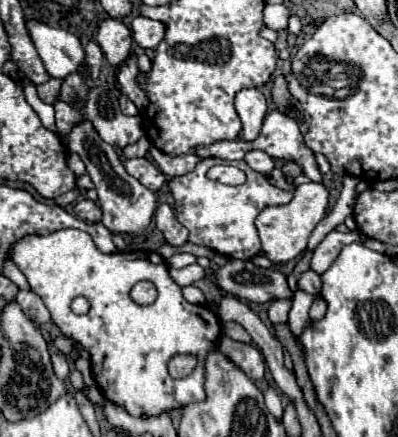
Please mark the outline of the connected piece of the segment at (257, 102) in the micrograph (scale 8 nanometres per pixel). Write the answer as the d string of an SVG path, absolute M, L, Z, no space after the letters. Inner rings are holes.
M244 88L236 94L236 112L242 120L242 138L256 140L266 118L266 96L258 88Z

